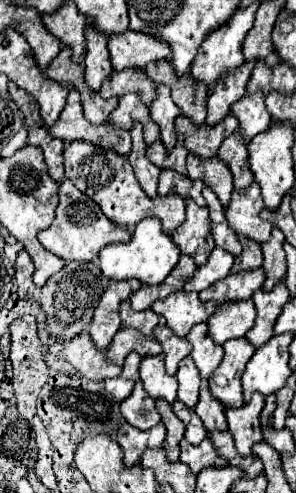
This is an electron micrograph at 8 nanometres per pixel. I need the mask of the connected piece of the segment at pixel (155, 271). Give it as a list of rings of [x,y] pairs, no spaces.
[[[146,217],[144,221],[140,221],[130,237],[130,241],[120,243],[120,245],[106,245],[100,251],[100,269],[106,277],[110,279],[132,279],[136,277],[142,285],[158,285],[162,283],[168,273],[176,267],[178,259],[180,259],[180,249],[174,245],[172,235],[166,233],[160,225],[160,221],[156,217]]]

